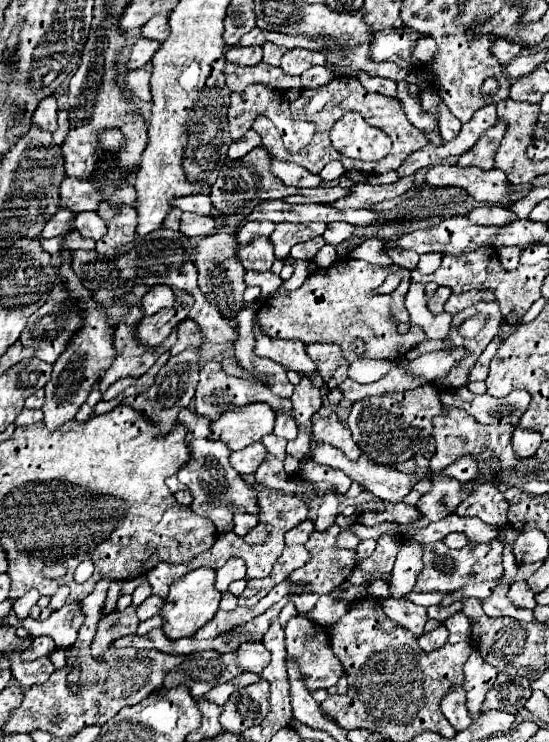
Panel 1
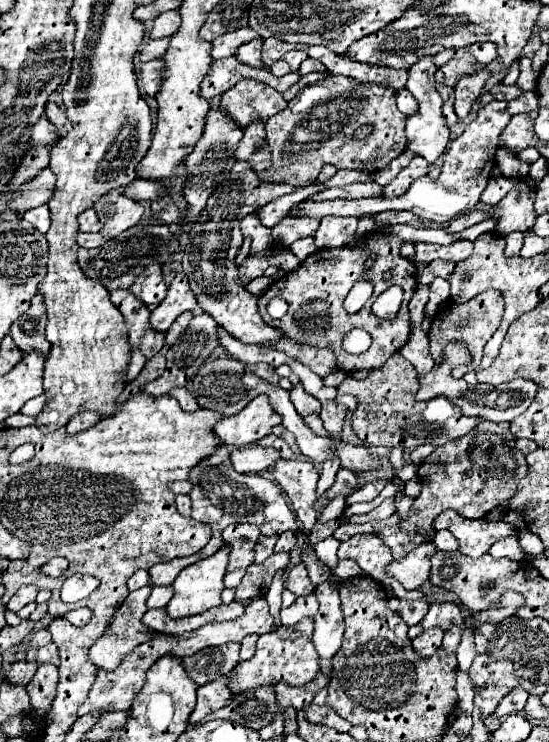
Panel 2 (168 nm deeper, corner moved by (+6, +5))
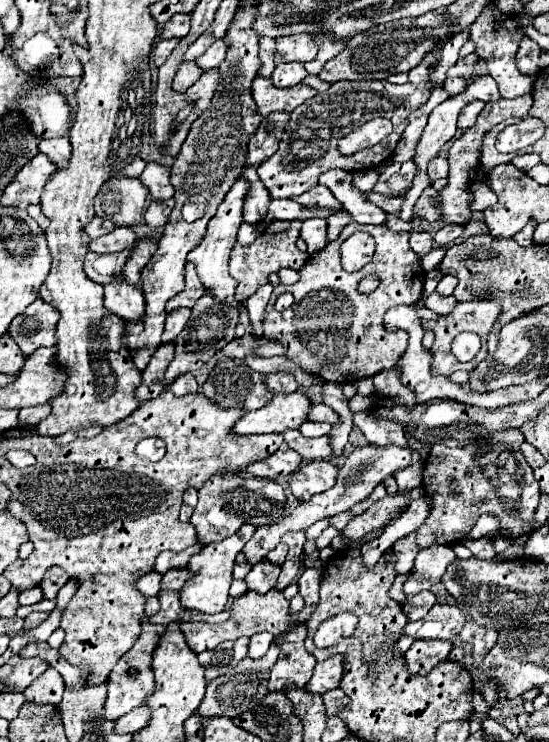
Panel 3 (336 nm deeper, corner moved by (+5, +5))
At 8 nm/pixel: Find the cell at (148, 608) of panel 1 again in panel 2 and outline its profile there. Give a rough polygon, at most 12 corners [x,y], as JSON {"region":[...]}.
{"region":[[171,586],[151,590],[147,606],[163,608],[173,596]]}

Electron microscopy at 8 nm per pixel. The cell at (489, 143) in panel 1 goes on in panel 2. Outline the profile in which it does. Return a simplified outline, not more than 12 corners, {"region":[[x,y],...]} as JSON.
{"region":[[493,100],[455,138],[441,180],[397,198],[301,202],[305,216],[409,210],[449,222],[475,208],[495,166],[507,102]]}

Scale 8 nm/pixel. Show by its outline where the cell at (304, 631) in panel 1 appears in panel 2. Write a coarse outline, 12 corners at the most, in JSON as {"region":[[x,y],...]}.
{"region":[[313,618],[257,640],[229,676],[233,692],[319,674]]}

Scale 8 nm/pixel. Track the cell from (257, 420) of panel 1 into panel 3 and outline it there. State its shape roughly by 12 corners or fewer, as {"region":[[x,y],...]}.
{"region":[[276,394],[236,422],[236,434],[268,434],[300,428],[310,398]]}

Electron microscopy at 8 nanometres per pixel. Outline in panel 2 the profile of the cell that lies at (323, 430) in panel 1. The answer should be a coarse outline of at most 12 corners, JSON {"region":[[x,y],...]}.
{"region":[[319,414],[305,416],[307,424],[315,434],[329,436],[323,428]]}

